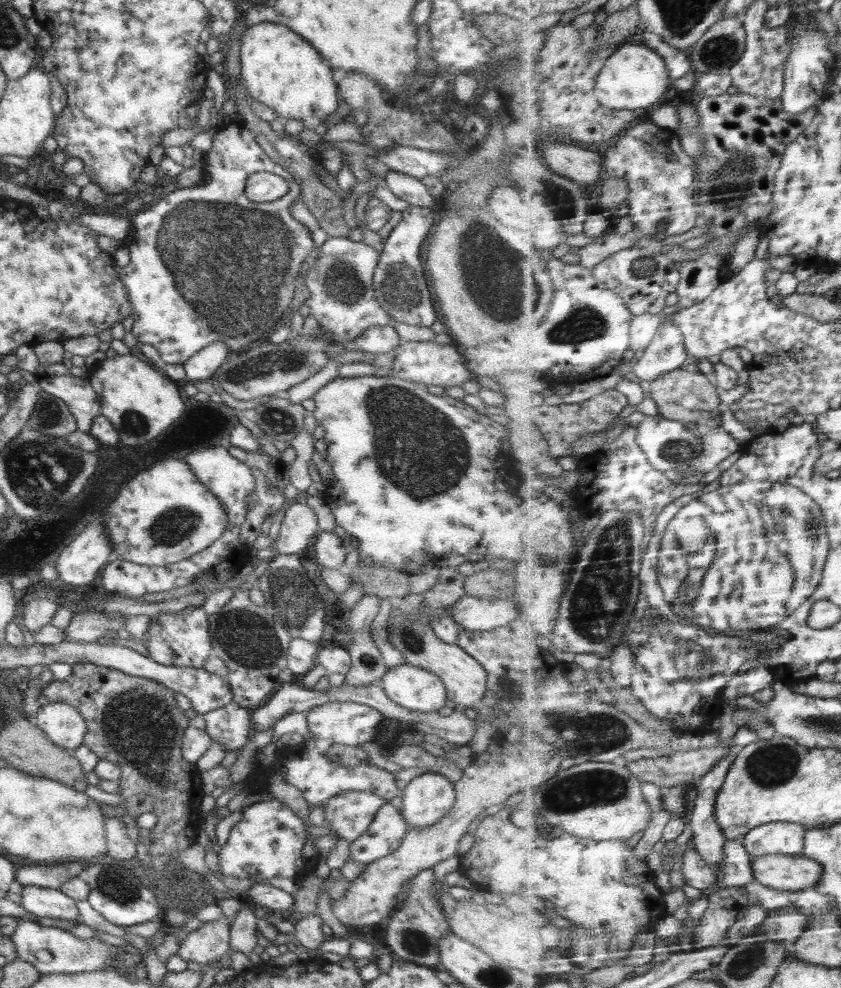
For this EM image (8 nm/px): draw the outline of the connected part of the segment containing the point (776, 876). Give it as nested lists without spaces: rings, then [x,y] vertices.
[[[805,854],[755,857],[756,881],[780,891],[798,891],[814,888],[824,878],[824,864]]]

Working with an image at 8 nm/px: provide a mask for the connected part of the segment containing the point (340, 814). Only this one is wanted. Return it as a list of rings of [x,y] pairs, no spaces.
[[[347,790],[333,796],[323,806],[324,818],[330,822],[331,834],[352,842],[368,830],[385,801],[368,791]]]

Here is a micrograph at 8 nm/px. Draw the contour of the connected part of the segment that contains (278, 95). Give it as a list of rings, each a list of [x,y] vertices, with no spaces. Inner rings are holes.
[[[270,21],[258,22],[245,29],[241,36],[239,53],[241,80],[250,97],[272,108],[283,121],[320,118],[322,121],[334,119],[338,108],[339,86],[332,79],[329,63],[312,47],[305,38],[283,24]]]

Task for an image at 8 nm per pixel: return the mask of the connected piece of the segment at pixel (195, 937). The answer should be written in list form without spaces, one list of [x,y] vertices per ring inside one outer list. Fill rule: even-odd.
[[[225,917],[204,923],[198,930],[183,937],[177,956],[186,962],[198,962],[204,967],[216,963],[229,952],[230,928],[231,922]]]

